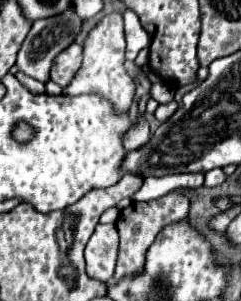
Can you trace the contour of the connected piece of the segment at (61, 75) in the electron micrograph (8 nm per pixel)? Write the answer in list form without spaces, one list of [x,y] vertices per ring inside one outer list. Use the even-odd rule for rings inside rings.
[[[73,43],[71,47],[67,47],[67,49],[55,59],[53,71],[51,71],[51,79],[53,79],[55,83],[59,83],[61,87],[67,87],[67,85],[73,81],[75,73],[79,71],[81,61],[83,61],[83,49],[81,49],[77,43]]]

